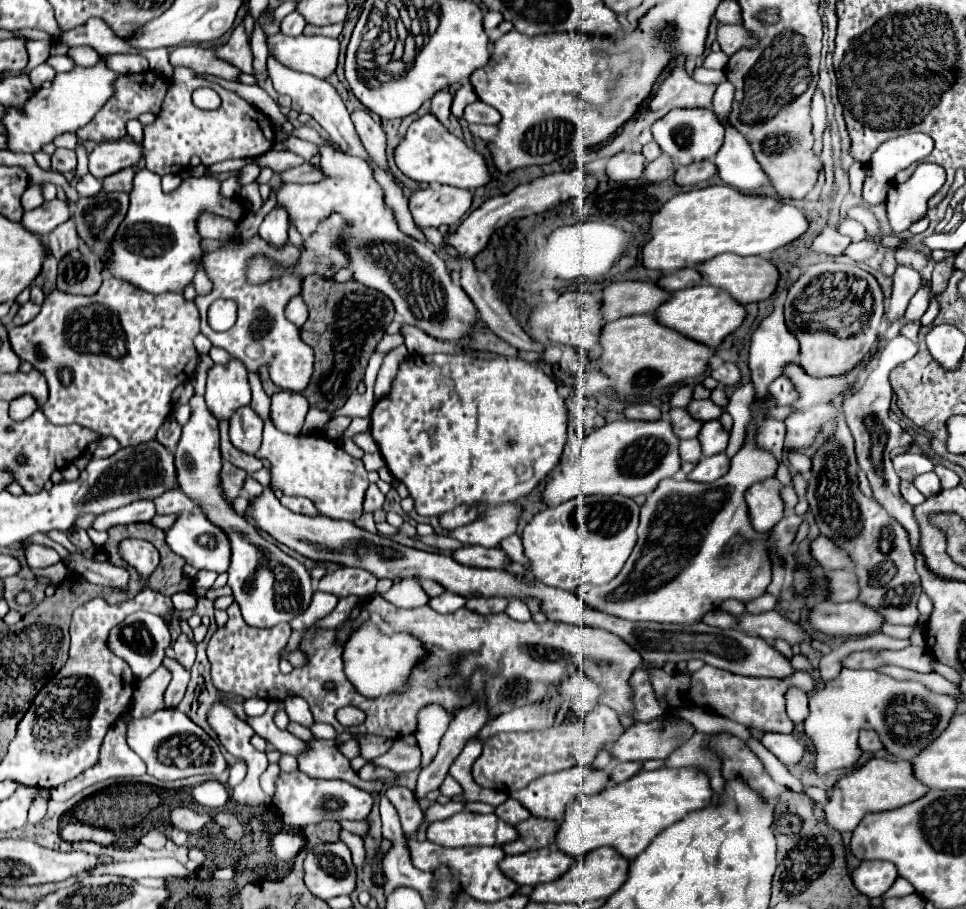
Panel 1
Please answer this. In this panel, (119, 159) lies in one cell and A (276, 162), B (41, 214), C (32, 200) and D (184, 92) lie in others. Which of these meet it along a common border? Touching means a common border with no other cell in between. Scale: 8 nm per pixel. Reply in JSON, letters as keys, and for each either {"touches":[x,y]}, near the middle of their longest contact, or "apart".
{"A":"apart","B":"apart","C":"apart","D":{"touches":[144,149]}}

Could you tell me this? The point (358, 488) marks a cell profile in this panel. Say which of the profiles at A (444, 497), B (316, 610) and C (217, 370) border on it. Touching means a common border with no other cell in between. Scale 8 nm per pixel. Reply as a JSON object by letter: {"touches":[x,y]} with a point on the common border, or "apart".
{"A":"apart","B":"apart","C":{"touches":[250,388]}}

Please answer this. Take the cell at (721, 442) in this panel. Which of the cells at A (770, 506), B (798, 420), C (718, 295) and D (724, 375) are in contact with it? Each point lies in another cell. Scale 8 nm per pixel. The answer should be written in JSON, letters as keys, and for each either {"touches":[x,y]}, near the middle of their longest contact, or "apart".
{"A":"apart","B":"apart","C":"apart","D":"apart"}

